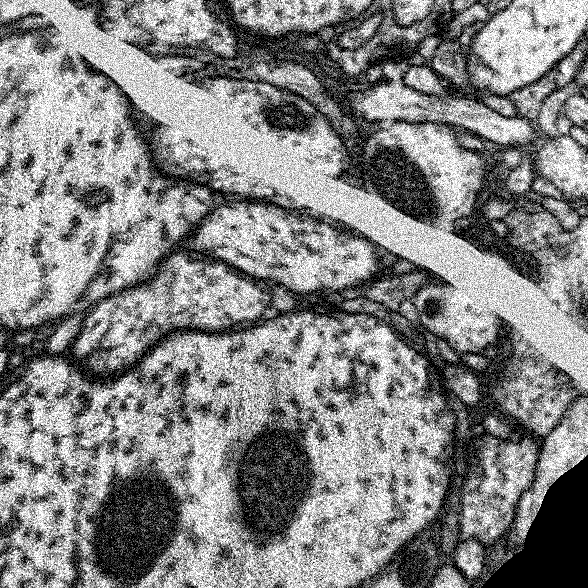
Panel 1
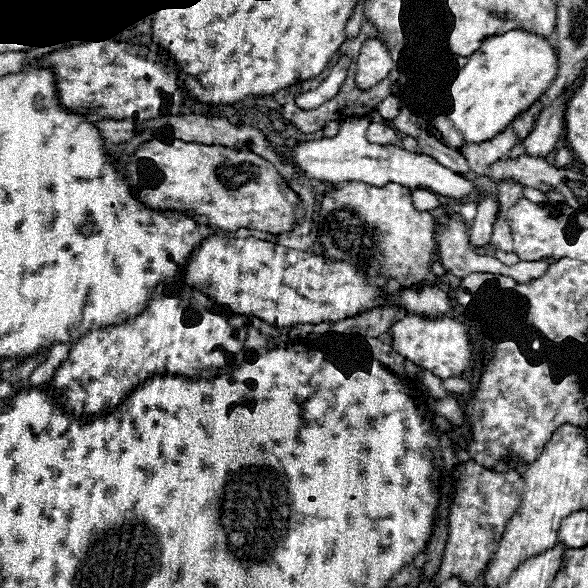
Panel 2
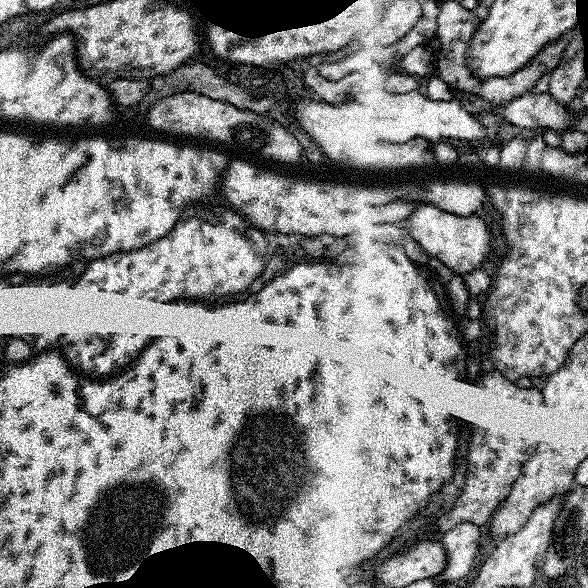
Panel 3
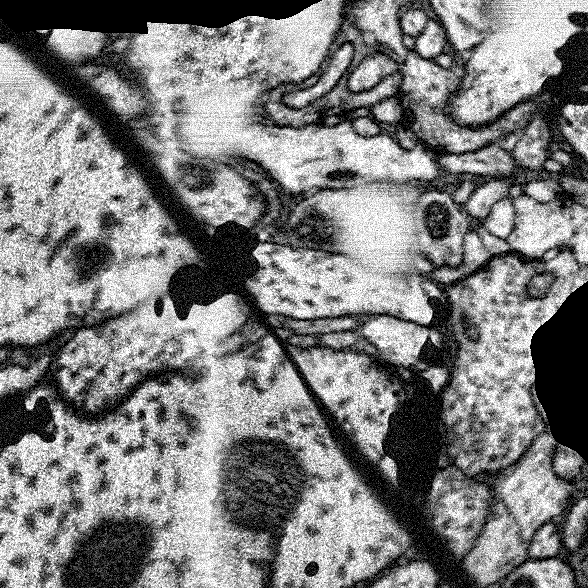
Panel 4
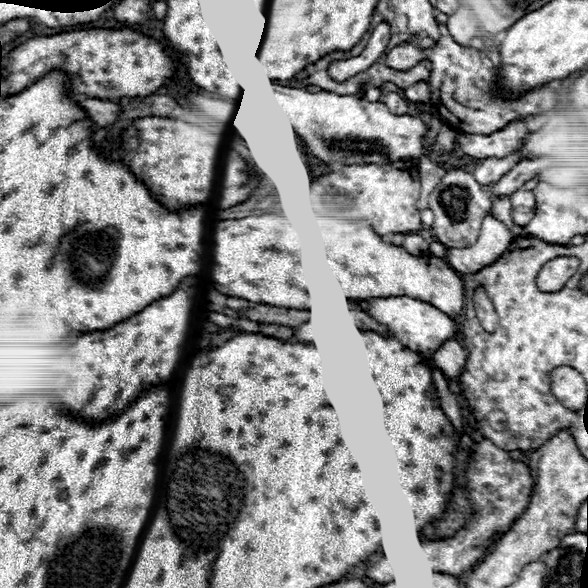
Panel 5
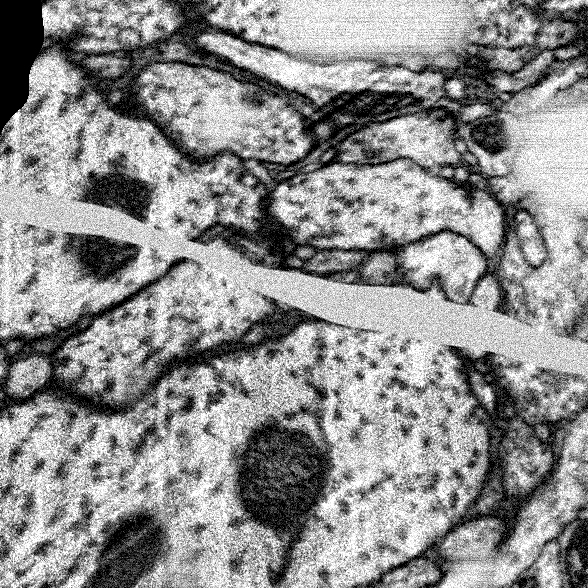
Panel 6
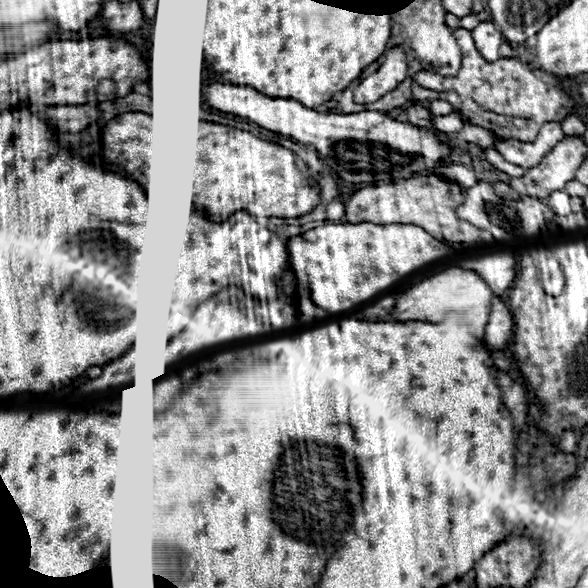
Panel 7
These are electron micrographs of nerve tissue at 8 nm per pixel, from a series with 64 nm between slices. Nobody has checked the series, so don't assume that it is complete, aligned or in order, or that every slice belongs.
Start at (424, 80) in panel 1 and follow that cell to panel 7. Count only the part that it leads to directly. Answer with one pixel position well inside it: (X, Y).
(417, 116)

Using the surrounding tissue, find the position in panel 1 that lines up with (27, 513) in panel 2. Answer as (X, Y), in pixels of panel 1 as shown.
(42, 479)

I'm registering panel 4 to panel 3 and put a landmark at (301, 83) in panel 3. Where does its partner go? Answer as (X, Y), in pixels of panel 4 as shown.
(262, 117)

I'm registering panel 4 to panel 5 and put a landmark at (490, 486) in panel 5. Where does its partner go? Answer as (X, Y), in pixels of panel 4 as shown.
(445, 519)

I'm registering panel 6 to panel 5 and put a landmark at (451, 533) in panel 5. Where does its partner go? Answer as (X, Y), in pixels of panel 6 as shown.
(485, 513)

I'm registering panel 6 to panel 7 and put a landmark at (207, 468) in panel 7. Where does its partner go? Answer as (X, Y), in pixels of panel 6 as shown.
(176, 457)

